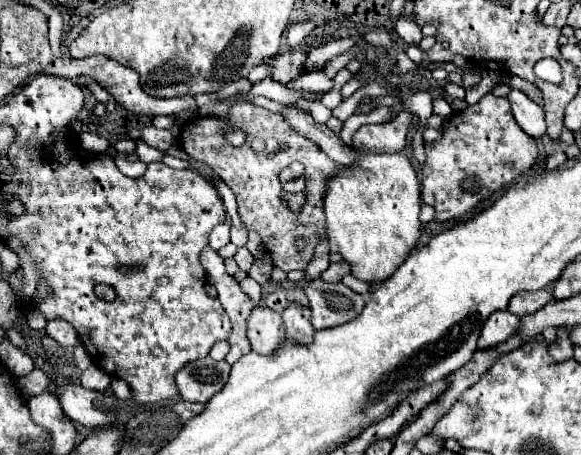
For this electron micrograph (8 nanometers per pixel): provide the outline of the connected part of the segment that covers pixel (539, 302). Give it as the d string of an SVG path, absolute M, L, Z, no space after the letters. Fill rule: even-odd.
M540 289L540 291L522 291L522 293L516 293L510 299L508 311L512 311L518 317L524 317L528 313L536 313L538 309L542 309L546 303L552 303L552 301L556 301L556 299L546 289Z

